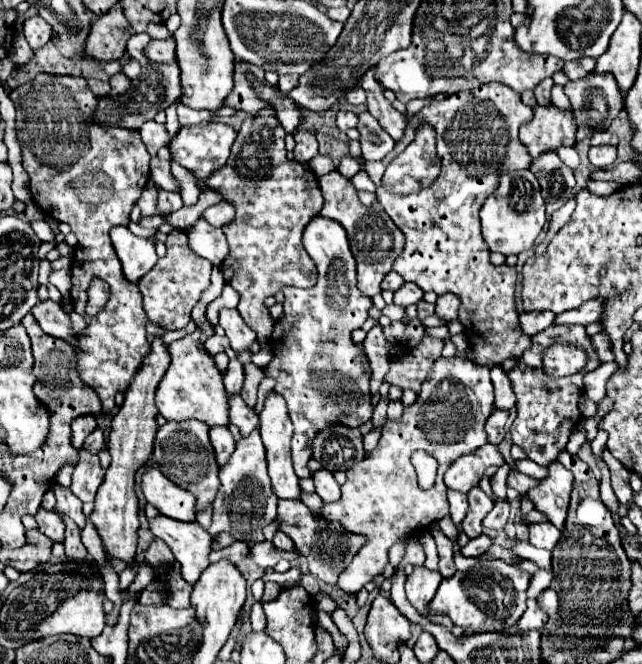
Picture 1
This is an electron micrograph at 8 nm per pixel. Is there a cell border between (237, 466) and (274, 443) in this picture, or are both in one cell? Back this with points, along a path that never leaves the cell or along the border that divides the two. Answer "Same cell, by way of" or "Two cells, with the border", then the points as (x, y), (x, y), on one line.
Two cells, with the border (258, 430), (265, 447), (266, 465), (268, 466), (270, 476), (270, 489), (279, 498)

